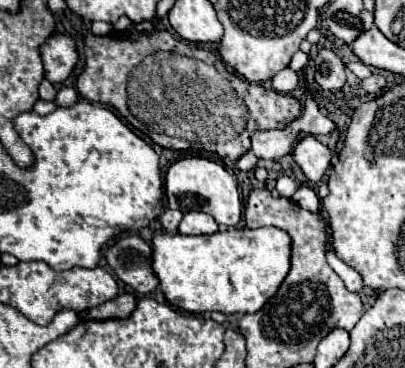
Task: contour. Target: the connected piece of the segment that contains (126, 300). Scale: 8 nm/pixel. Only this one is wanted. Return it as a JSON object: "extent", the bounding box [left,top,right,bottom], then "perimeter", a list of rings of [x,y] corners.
{"extent":[85,294,137,320],"perimeter":[[[119,294],[113,300],[107,300],[105,304],[91,308],[85,312],[87,320],[109,320],[109,318],[127,318],[131,310],[135,310],[137,296],[133,294]]]}

